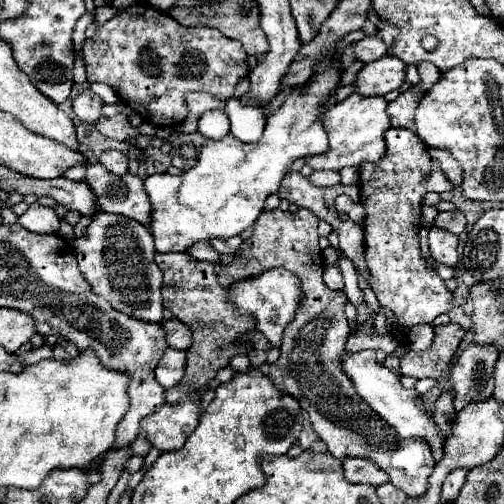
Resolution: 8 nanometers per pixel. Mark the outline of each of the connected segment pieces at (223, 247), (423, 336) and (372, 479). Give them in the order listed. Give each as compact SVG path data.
M236 235L236 237L230 237L228 241L208 241L218 253L234 253L238 247L240 247L240 243L242 243L242 239Z
M416 325L410 329L408 345L412 351L428 351L434 341L434 329L430 325Z
M346 459L342 461L342 467L346 481L350 483L368 483L374 487L388 483L388 475L380 467L372 465L368 459Z

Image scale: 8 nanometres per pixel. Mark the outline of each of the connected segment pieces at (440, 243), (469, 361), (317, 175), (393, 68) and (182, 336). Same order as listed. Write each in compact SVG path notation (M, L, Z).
M432 227L430 235L428 235L428 245L430 245L430 253L436 263L456 267L456 263L458 263L458 251L456 251L458 237L456 235L452 235L444 229Z
M470 343L458 357L444 389L454 389L454 409L460 411L468 401L482 401L494 391L492 367L498 357L496 345Z
M314 171L308 179L312 185L318 185L318 187L334 187L340 183L340 173L338 171Z
M382 57L372 61L358 71L356 81L352 83L354 93L360 93L362 97L386 95L404 83L404 71L406 63L398 57Z
M166 319L166 321L162 321L162 329L166 331L168 347L182 349L182 351L190 347L190 343L192 343L192 331L182 321L178 321L178 319Z

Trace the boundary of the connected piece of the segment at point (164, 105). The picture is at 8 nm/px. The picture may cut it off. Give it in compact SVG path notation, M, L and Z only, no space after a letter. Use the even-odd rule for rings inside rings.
M138 1L136 5L118 11L110 21L104 23L104 27L98 27L98 31L86 39L82 57L88 83L110 85L124 105L128 105L132 111L156 127L172 127L188 117L188 91L204 91L216 95L220 101L226 101L236 93L236 87L248 79L250 73L246 63L248 55L244 53L240 41L228 39L212 27L184 27L166 11L160 11L146 1Z

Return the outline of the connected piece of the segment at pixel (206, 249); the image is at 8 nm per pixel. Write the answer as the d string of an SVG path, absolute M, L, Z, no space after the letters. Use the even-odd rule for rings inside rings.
M192 245L192 251L186 251L190 257L194 259L202 259L202 261L218 261L218 253L210 247L210 245Z

